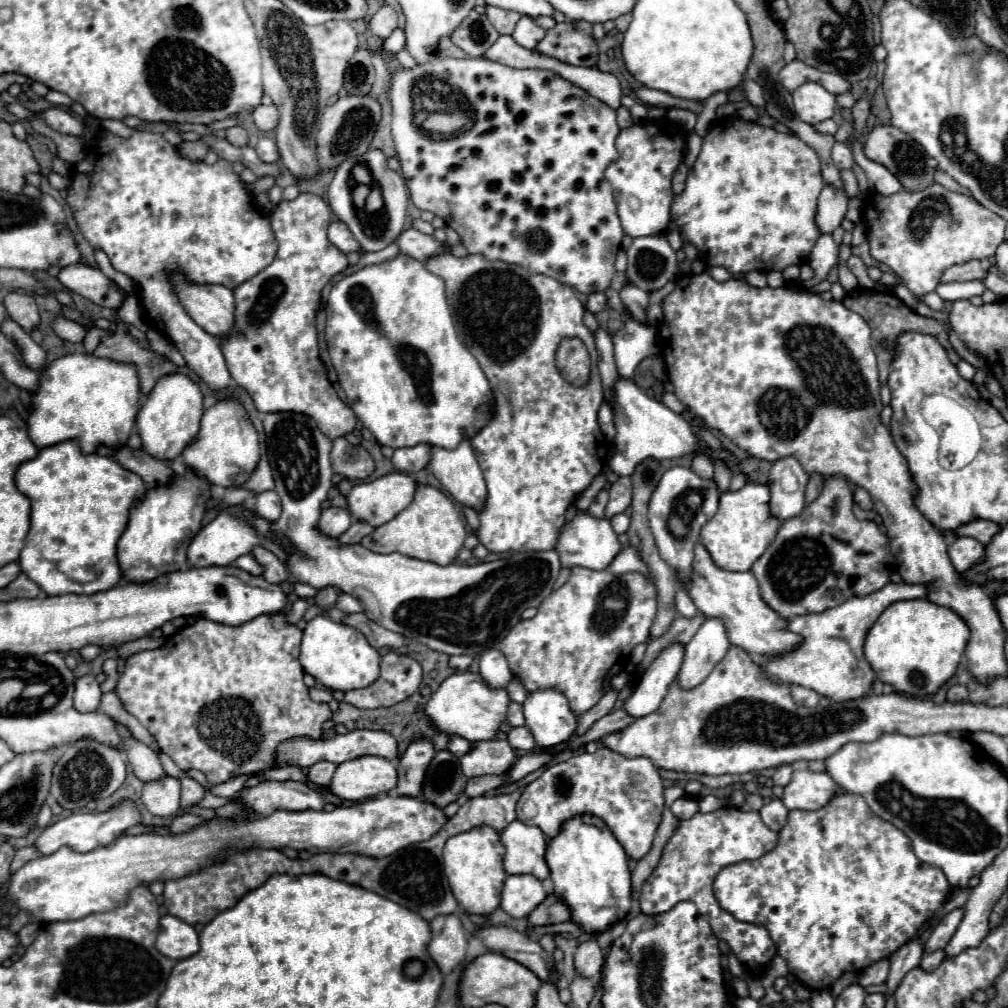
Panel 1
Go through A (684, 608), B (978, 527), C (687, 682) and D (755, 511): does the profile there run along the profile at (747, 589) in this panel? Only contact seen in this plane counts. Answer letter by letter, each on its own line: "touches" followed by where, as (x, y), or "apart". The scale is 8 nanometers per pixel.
A: touches (690, 598)
B: apart
C: touches (723, 626)
D: touches (717, 564)

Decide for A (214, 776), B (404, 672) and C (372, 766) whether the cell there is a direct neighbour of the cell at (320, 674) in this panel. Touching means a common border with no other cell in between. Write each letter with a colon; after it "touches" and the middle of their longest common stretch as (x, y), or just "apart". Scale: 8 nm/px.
A: touches (299, 653)
B: touches (372, 682)
C: apart

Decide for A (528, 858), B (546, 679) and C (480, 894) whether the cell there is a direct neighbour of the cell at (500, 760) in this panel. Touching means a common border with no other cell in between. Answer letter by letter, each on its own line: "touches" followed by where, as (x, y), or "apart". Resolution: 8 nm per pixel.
A: apart
B: apart
C: apart

